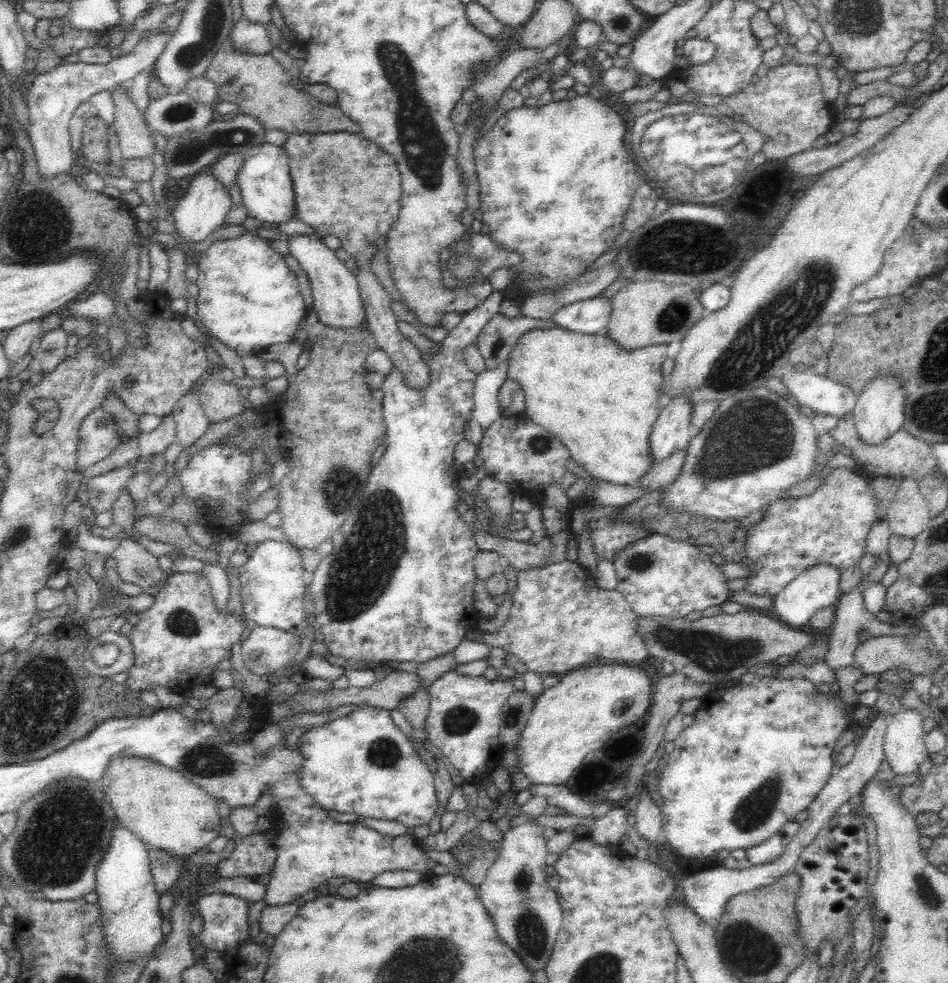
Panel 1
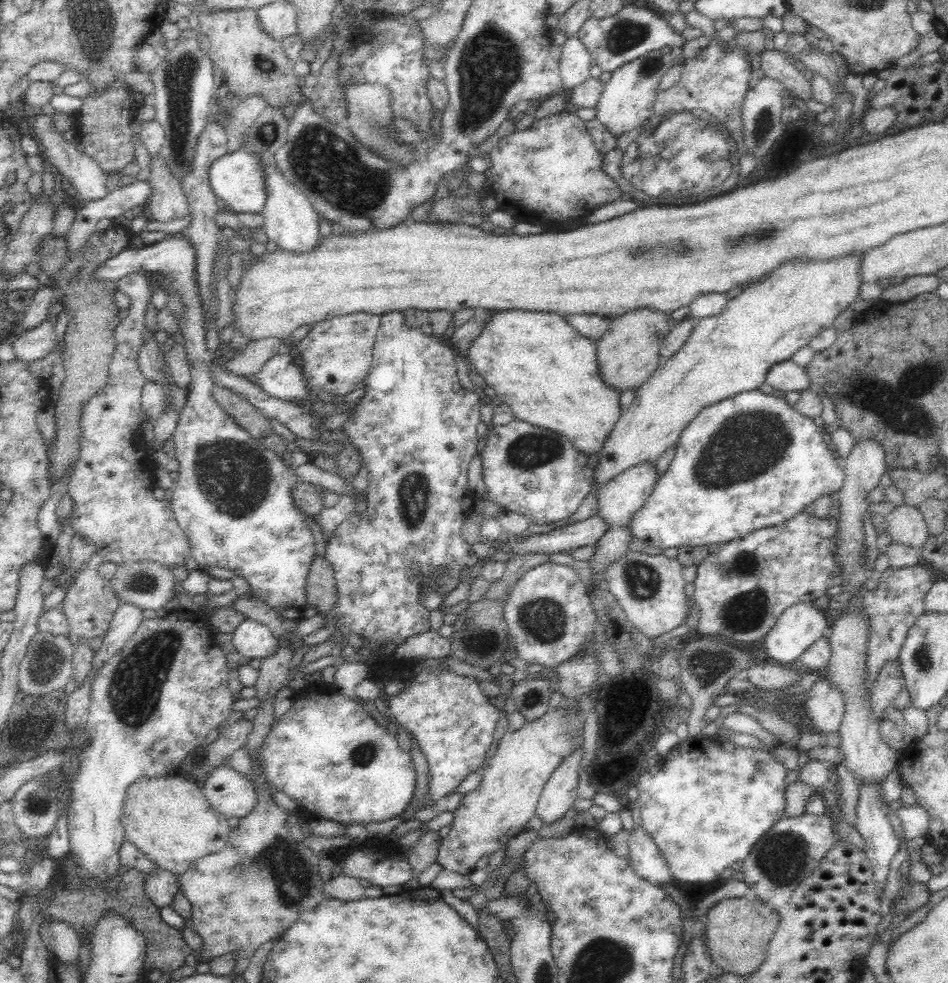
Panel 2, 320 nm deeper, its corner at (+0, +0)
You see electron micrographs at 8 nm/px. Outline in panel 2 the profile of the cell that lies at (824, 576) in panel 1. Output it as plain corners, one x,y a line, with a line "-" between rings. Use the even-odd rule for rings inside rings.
812,601
790,606
778,618
777,624
764,637
763,644
766,650
766,660
780,663
780,665
797,664
803,652
806,652
819,638
826,636
826,632
828,631
828,622
826,619
826,612
824,610
820,612
818,608
812,605

